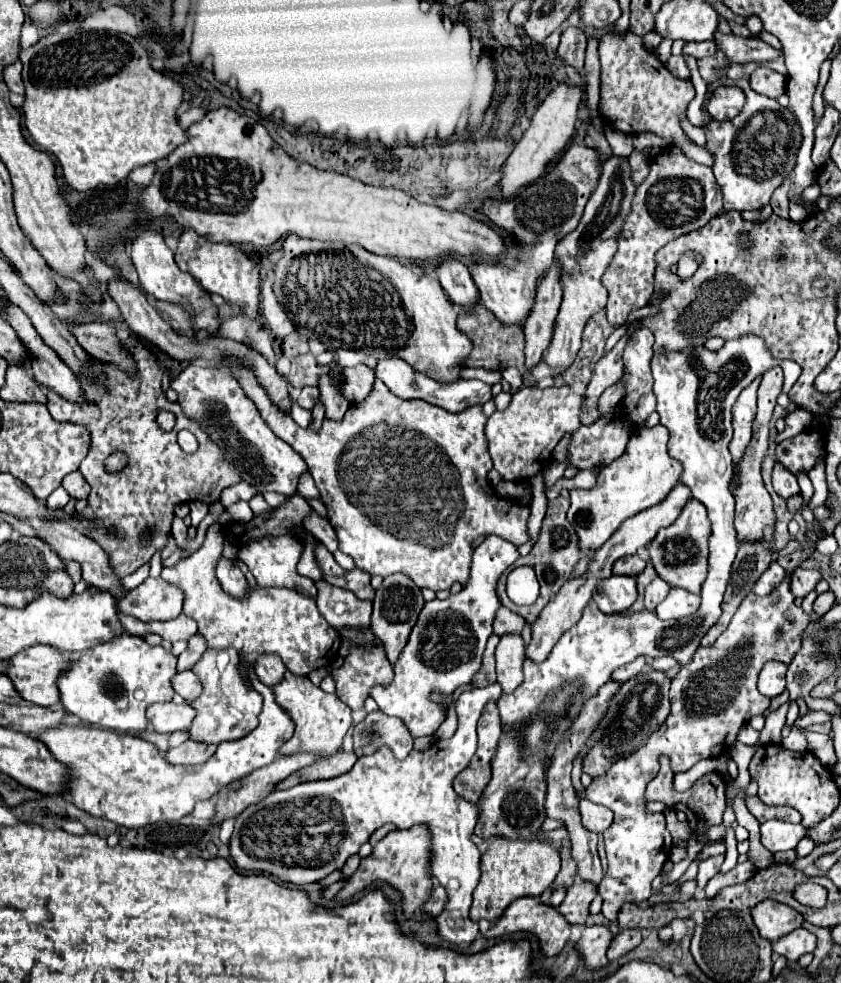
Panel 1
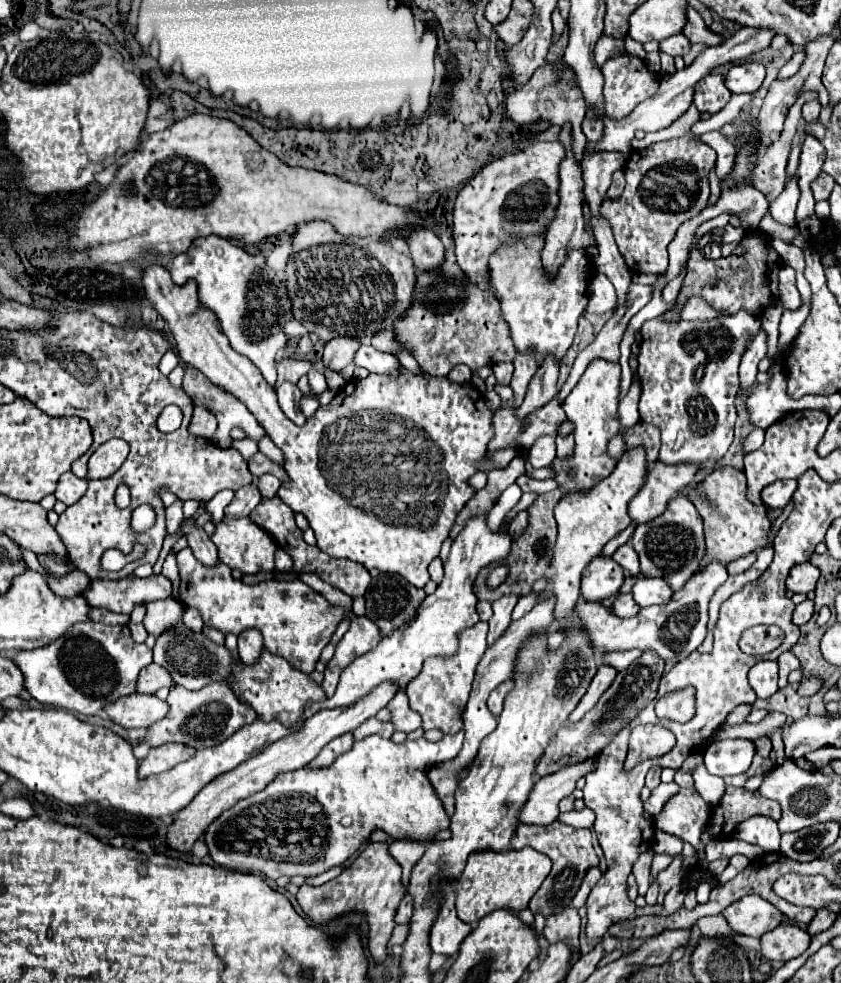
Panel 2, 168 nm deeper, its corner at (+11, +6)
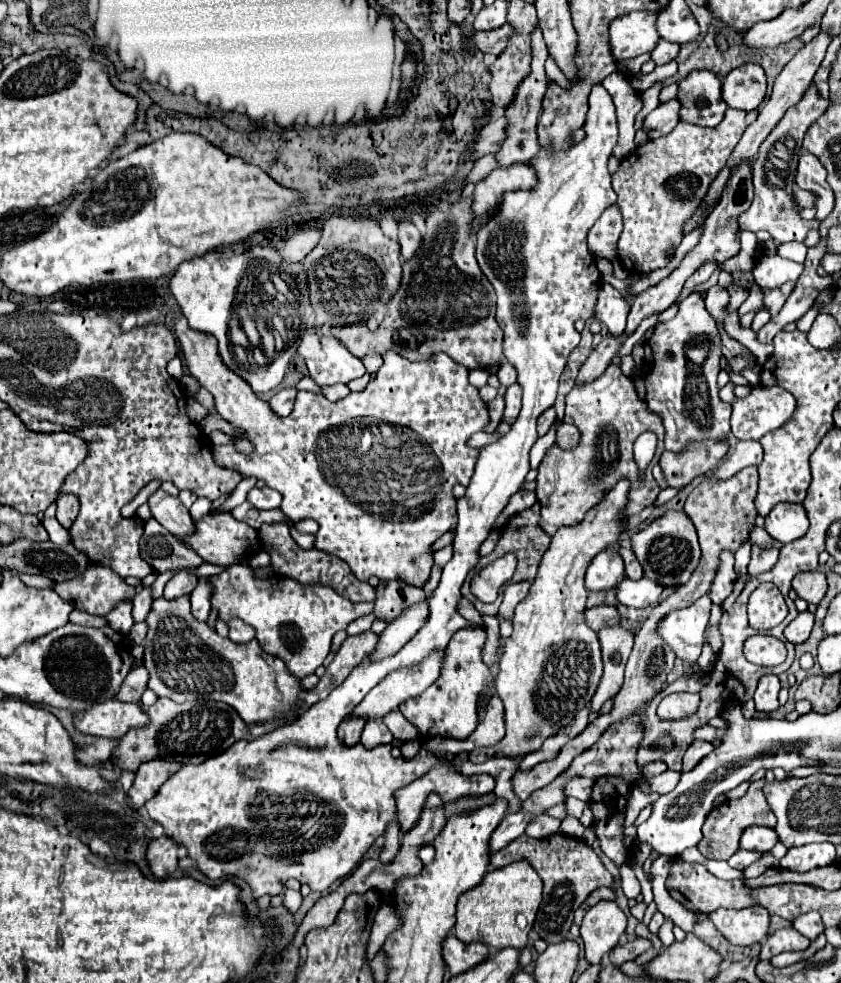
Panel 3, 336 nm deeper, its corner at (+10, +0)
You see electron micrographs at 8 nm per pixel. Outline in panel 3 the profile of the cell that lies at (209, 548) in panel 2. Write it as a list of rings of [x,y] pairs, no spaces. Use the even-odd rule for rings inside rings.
[[[157,489],[149,497],[149,505],[151,505],[153,517],[165,529],[169,529],[173,535],[177,535],[179,539],[187,539],[195,531],[195,525],[193,525],[189,511],[181,505],[181,501],[177,497],[171,497],[171,495],[163,493],[161,489]]]

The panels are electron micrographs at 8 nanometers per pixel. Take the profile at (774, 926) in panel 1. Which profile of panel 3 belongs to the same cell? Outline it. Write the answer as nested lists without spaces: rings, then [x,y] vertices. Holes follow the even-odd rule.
[[[761,905],[745,909],[717,909],[709,915],[715,927],[733,945],[763,943],[769,935],[769,913]]]

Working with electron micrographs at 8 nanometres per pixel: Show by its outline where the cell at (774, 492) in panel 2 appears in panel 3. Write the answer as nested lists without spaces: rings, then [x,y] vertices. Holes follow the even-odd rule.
[[[777,503],[765,517],[765,529],[779,543],[789,543],[807,533],[807,515],[801,503]]]

